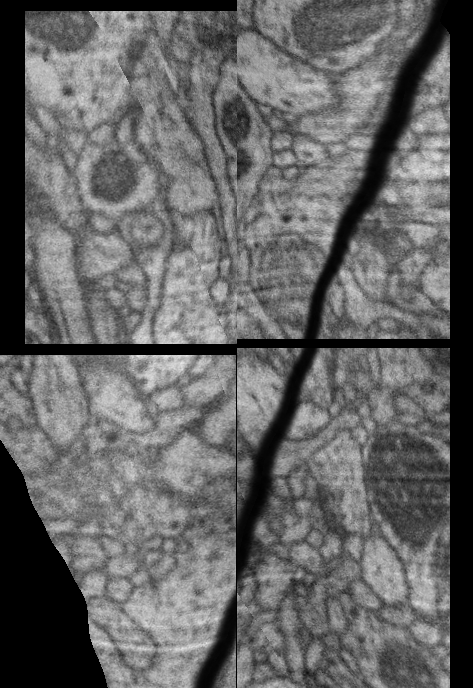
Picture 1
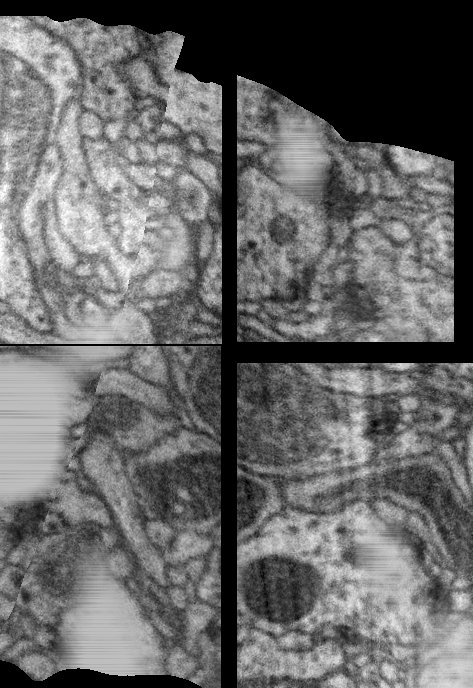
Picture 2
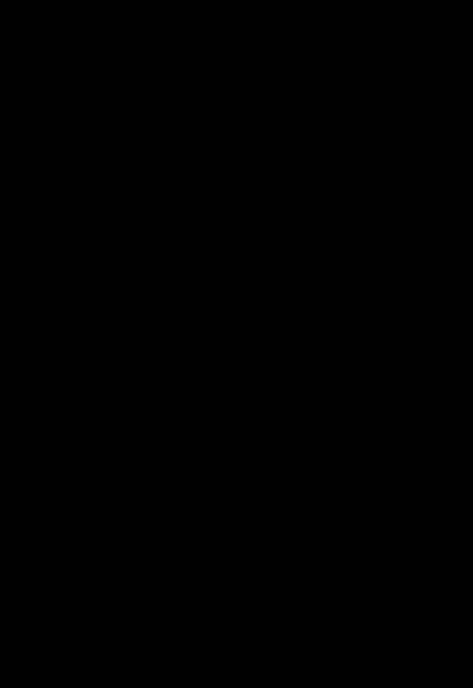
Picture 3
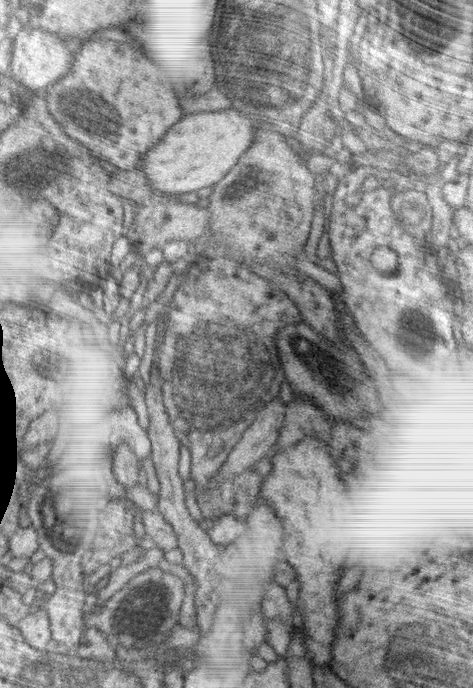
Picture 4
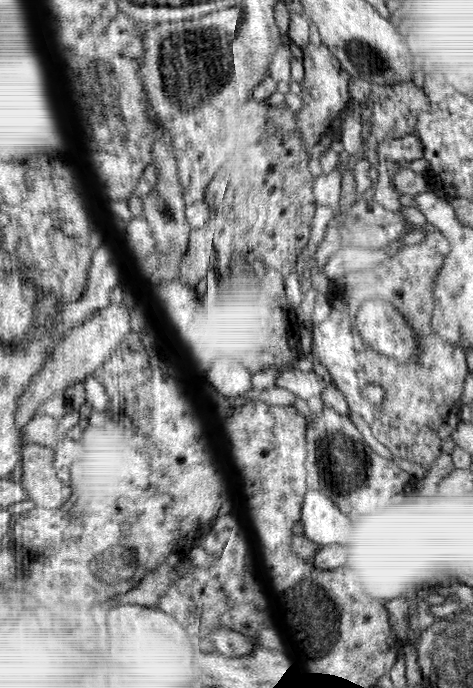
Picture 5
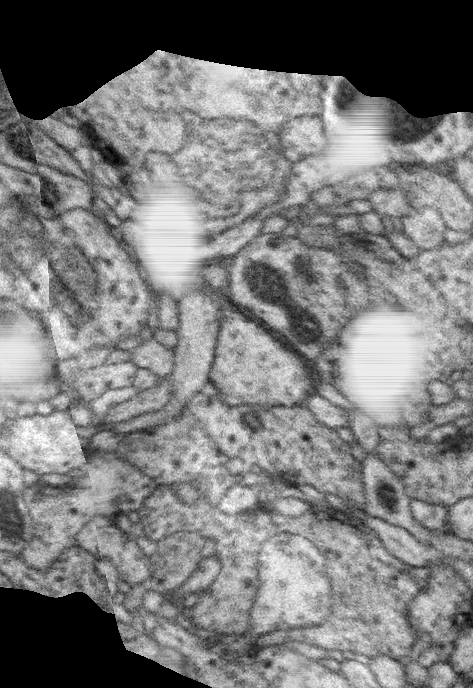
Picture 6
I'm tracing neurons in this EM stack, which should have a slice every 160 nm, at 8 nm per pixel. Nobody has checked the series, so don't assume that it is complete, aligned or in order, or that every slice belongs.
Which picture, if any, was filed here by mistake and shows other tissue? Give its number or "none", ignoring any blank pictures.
none

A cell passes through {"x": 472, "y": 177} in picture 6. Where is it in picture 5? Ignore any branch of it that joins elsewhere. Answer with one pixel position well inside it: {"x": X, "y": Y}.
{"x": 5, "y": 493}

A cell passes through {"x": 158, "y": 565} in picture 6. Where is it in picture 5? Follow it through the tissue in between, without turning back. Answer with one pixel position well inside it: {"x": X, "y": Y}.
{"x": 374, "y": 226}

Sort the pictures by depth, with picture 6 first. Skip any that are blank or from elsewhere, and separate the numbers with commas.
6, 5, 1, 4, 2

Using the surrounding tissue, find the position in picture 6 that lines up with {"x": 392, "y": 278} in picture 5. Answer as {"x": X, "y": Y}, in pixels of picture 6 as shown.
{"x": 240, "y": 563}

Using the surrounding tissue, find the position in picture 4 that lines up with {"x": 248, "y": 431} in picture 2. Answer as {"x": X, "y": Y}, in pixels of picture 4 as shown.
{"x": 244, "y": 371}

